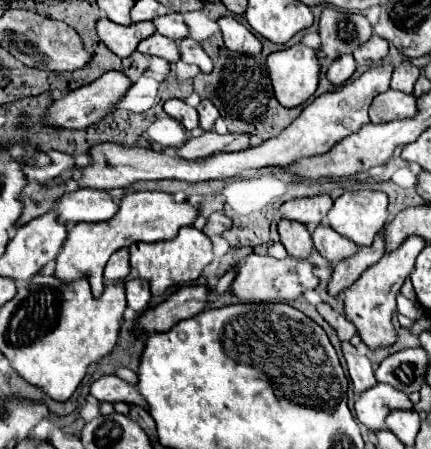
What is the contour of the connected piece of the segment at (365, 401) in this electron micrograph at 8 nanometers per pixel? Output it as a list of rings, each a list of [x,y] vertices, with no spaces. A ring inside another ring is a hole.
[[[383,382],[361,392],[355,402],[355,412],[359,422],[365,424],[371,432],[385,428],[385,416],[389,414],[389,410],[395,410],[395,408],[409,410],[413,408],[413,402],[405,392]]]

